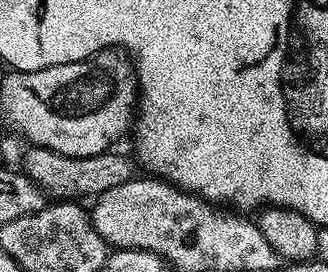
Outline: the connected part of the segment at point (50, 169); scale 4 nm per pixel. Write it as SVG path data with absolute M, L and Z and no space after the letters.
M29 145L24 154L24 166L22 173L40 187L45 195L56 200L80 200L83 194L99 196L110 188L118 188L118 184L126 184L134 176L134 162L131 157L117 152L105 152L98 156L86 156L85 158L71 158L62 156L53 150L47 150L41 146Z

